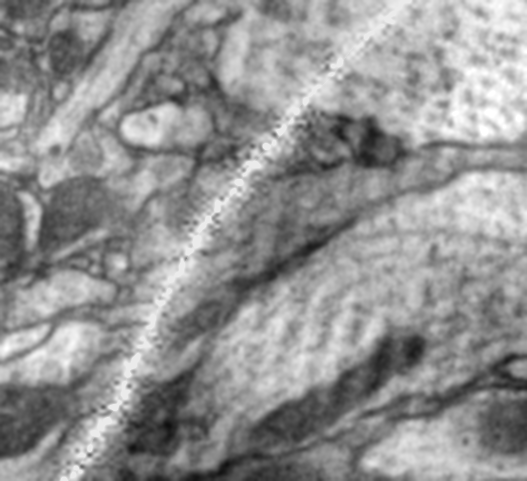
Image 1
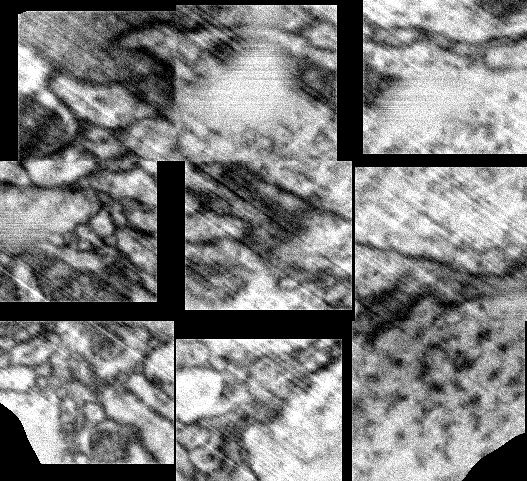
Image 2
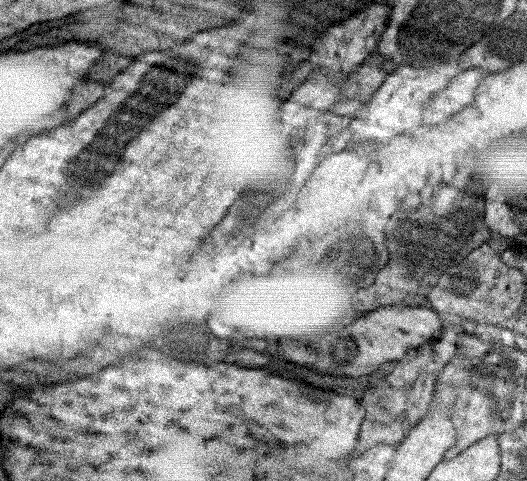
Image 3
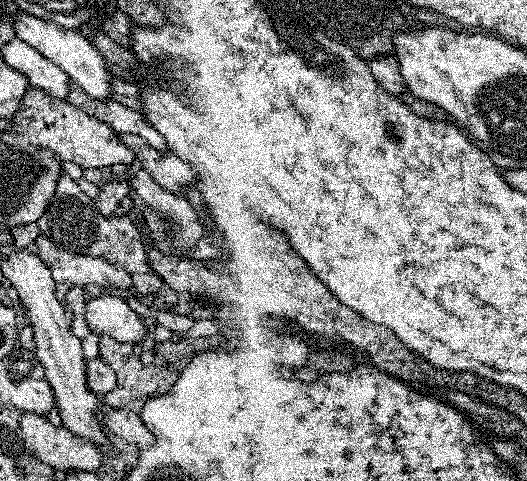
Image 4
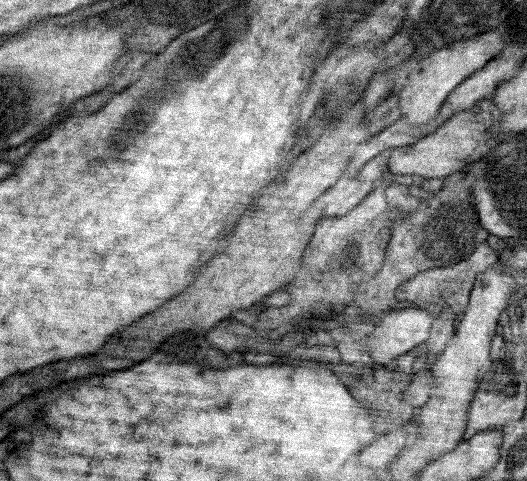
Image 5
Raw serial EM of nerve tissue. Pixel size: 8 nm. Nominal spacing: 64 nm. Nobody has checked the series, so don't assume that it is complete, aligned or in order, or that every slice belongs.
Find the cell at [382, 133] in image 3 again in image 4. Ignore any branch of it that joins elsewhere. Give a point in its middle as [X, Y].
[69, 49]

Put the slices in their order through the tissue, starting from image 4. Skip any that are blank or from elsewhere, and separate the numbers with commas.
4, 5, 1, 2, 3

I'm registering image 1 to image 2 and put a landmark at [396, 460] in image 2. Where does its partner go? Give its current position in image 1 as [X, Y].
[358, 14]

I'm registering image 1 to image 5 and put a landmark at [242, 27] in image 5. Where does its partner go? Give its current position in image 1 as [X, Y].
[235, 442]

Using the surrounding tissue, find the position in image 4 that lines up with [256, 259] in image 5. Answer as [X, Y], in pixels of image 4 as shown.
[267, 271]

